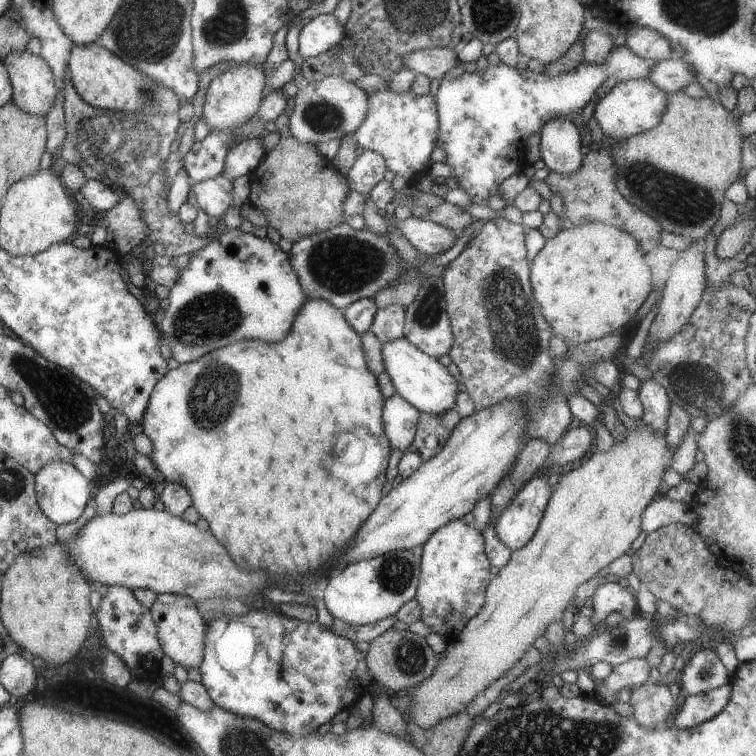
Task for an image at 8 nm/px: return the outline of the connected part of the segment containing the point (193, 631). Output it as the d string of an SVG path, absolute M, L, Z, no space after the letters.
M159 593L154 598L149 608L154 620L157 638L162 651L175 665L183 666L185 669L197 668L204 655L204 634L206 626L201 618L194 600L188 596Z

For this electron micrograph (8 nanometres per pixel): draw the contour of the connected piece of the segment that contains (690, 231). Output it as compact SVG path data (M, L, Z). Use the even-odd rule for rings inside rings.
M681 91L666 94L666 99L661 120L653 128L617 141L609 150L616 170L615 184L629 204L646 212L663 231L703 241L718 220L725 190L737 180L742 170L740 124L718 100L696 99Z

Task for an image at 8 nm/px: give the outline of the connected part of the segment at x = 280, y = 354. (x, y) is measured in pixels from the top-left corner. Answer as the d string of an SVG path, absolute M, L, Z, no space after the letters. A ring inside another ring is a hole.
M307 298L293 319L291 332L288 332L287 336L277 344L263 344L263 341L241 339L241 342L235 341L225 348L213 349L198 359L180 363L177 368L168 370L152 388L140 425L143 434L152 444L151 452L147 457L154 465L154 469L163 476L164 482L179 483L187 489L192 507L200 518L207 521L208 530L219 544L226 548L231 560L237 566L249 571L269 572L273 577L278 577L276 582L279 586L273 588L303 593L301 590L315 588L315 584L321 578L329 578L332 575L332 573L327 574L328 565L333 563L348 546L358 528L383 496L381 488L386 480L384 472L392 450L381 422L383 403L384 398L381 396L376 376L365 365L359 335L347 324L344 312L327 301ZM337 426L339 430L367 428L374 437L374 440L371 440L373 444L337 444Z

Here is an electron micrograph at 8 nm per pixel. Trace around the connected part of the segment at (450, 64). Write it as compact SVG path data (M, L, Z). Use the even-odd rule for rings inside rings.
M435 47L413 51L402 57L404 68L414 70L416 74L440 79L445 72L456 66L456 53L447 47Z

